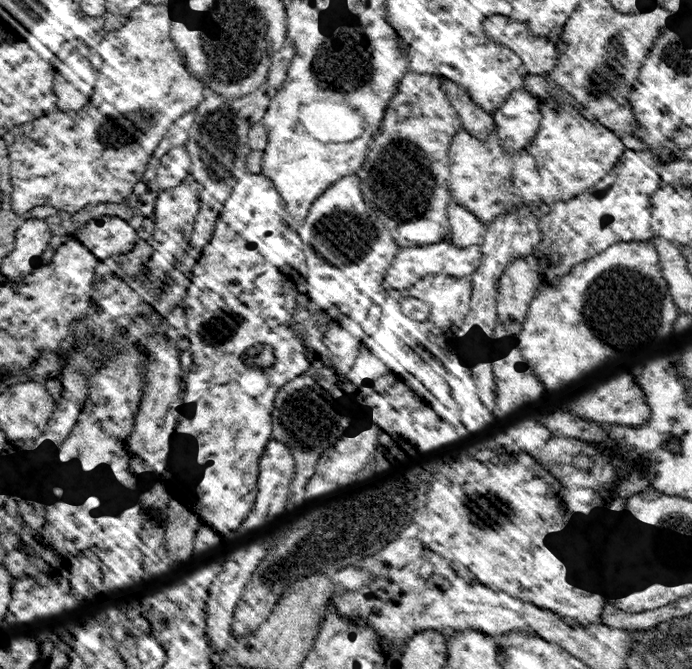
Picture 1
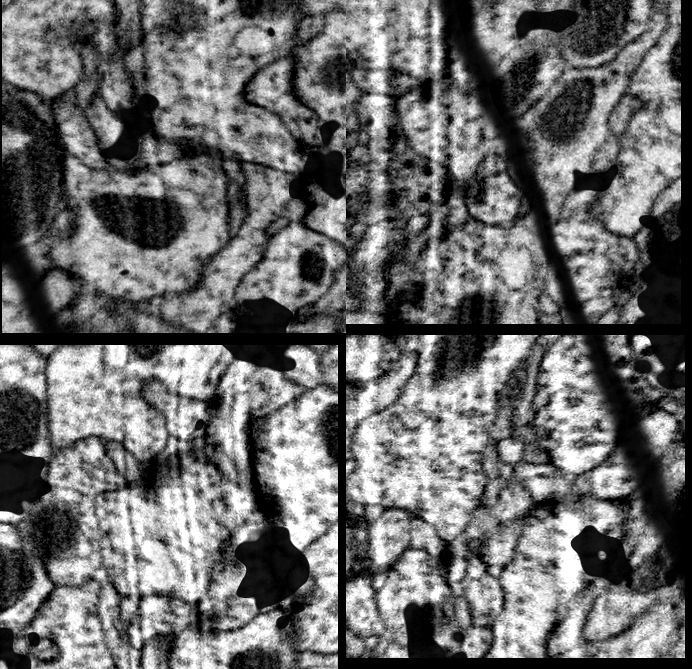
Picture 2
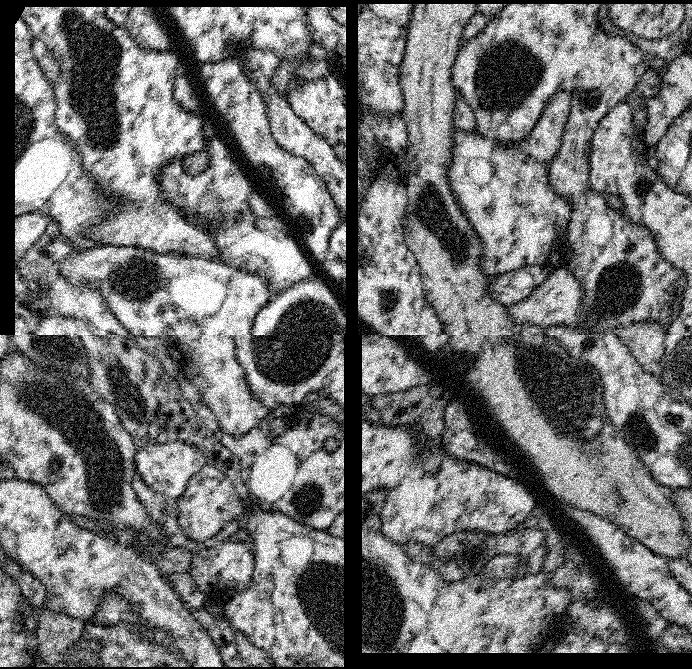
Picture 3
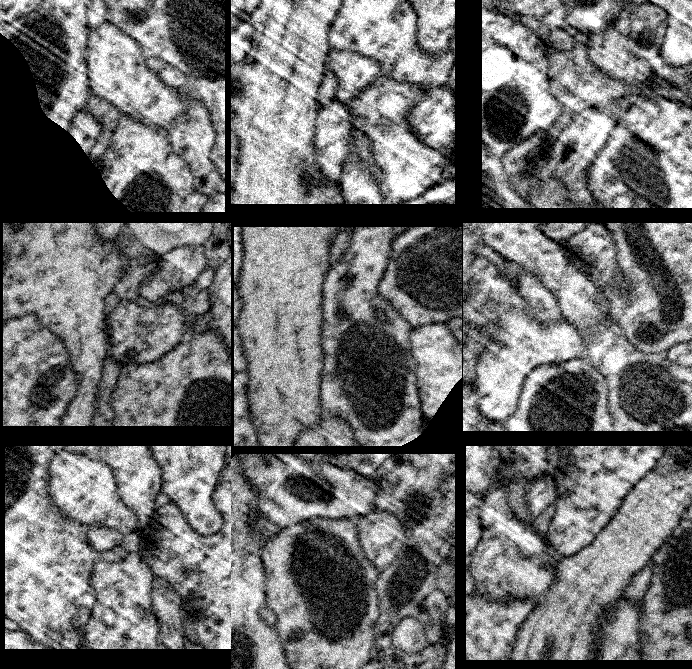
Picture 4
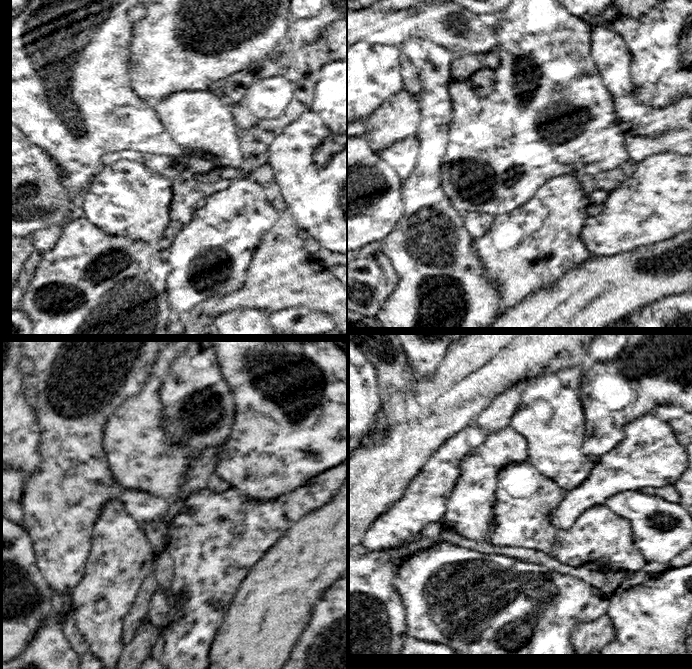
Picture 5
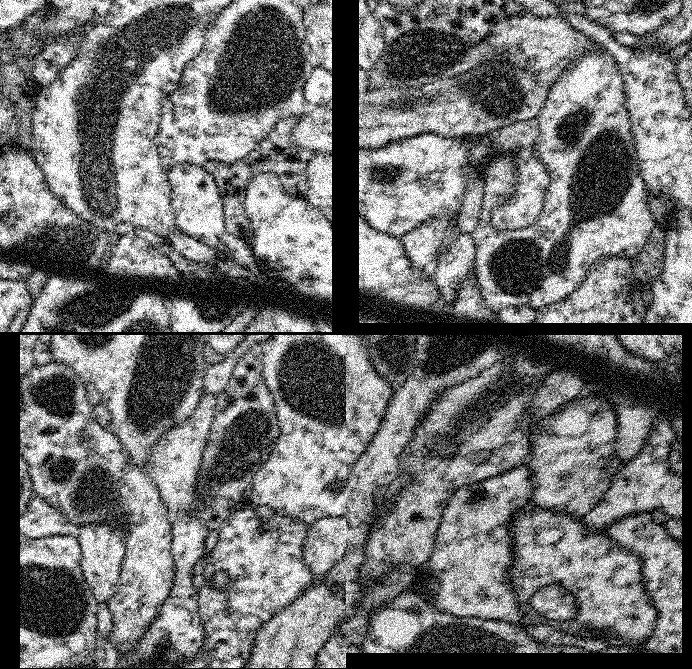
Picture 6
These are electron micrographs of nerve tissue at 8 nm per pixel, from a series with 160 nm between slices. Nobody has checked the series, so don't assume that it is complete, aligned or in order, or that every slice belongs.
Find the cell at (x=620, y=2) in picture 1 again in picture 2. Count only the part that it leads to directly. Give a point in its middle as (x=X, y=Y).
(x=301, y=364)

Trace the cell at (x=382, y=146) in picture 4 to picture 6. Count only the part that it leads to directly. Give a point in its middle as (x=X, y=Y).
(x=612, y=605)

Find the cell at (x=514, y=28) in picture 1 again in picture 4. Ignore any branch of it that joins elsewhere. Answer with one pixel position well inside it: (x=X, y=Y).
(x=670, y=232)

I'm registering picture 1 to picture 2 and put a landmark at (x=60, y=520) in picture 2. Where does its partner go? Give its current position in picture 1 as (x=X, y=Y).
(x=410, y=166)

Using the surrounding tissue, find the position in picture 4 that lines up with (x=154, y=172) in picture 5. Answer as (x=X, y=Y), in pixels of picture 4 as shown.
(x=156, y=285)

